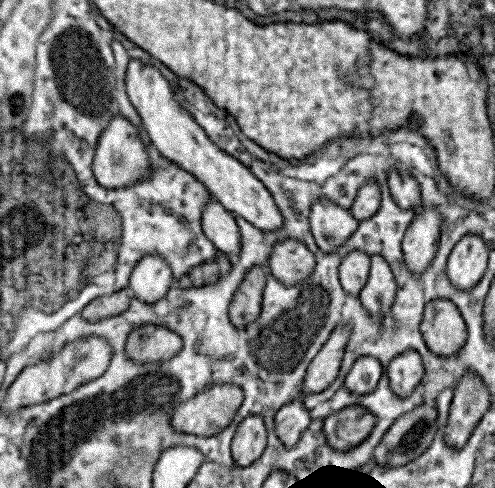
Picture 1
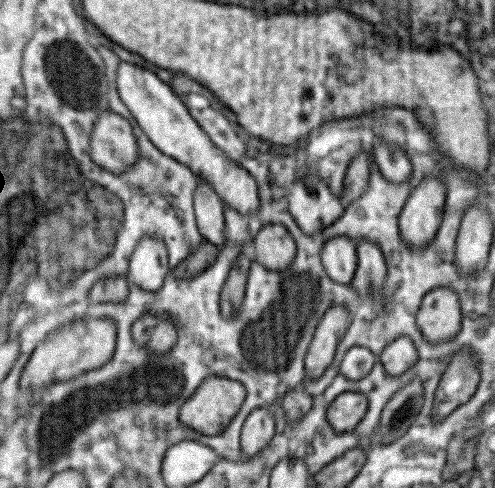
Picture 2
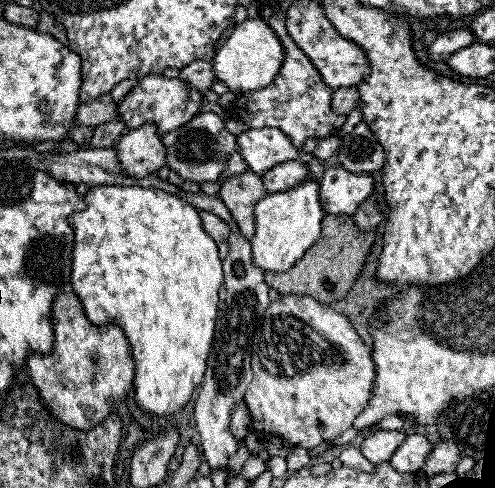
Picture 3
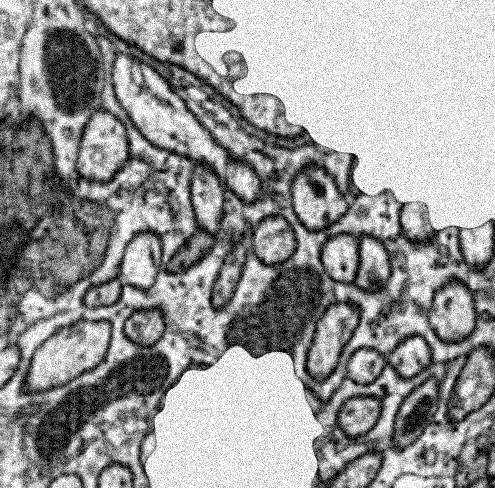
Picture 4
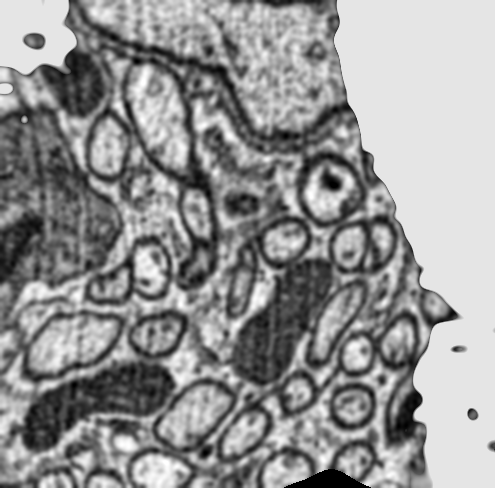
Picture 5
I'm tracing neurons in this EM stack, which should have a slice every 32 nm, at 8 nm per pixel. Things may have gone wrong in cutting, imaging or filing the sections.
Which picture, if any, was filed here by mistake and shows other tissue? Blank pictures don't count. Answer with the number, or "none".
3

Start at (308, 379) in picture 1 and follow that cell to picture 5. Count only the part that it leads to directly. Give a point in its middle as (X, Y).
(341, 311)

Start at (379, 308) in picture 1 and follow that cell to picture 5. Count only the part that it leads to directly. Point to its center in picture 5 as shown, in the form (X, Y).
(382, 239)

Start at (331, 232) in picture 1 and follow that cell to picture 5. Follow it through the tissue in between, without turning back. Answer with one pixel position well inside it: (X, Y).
(333, 193)

